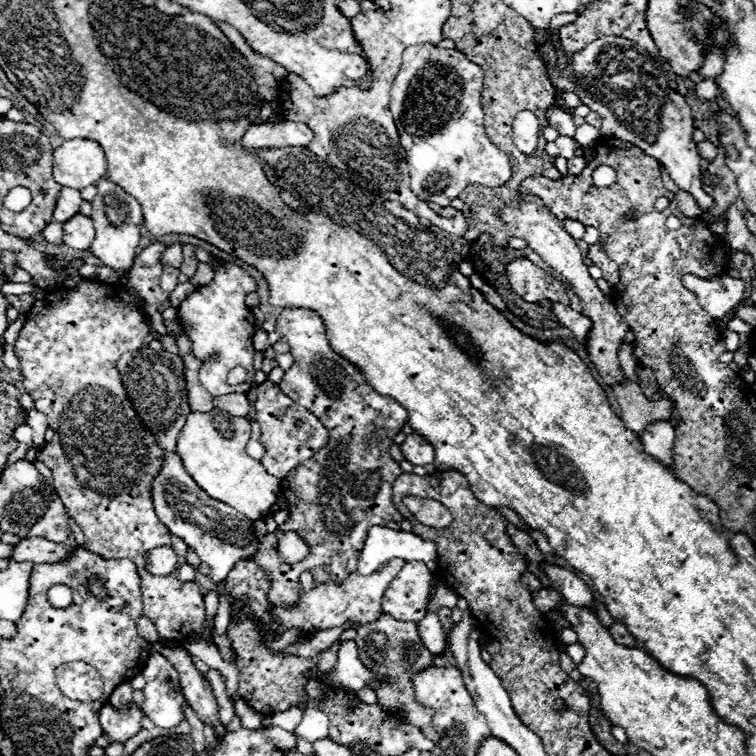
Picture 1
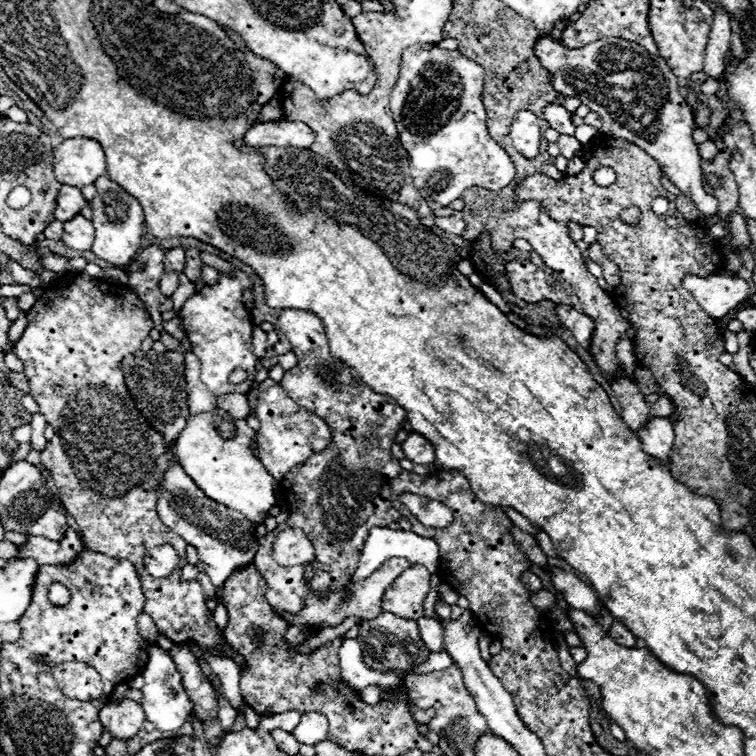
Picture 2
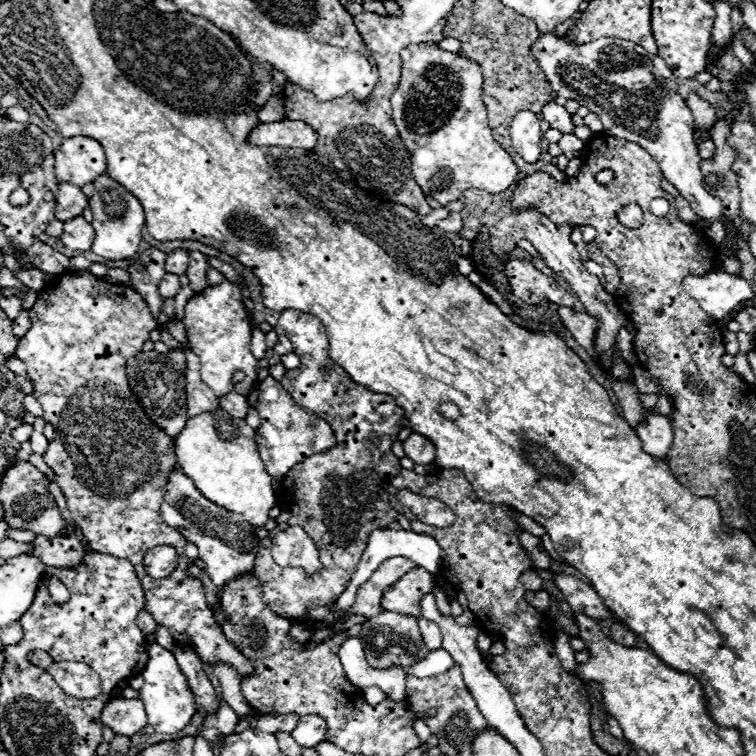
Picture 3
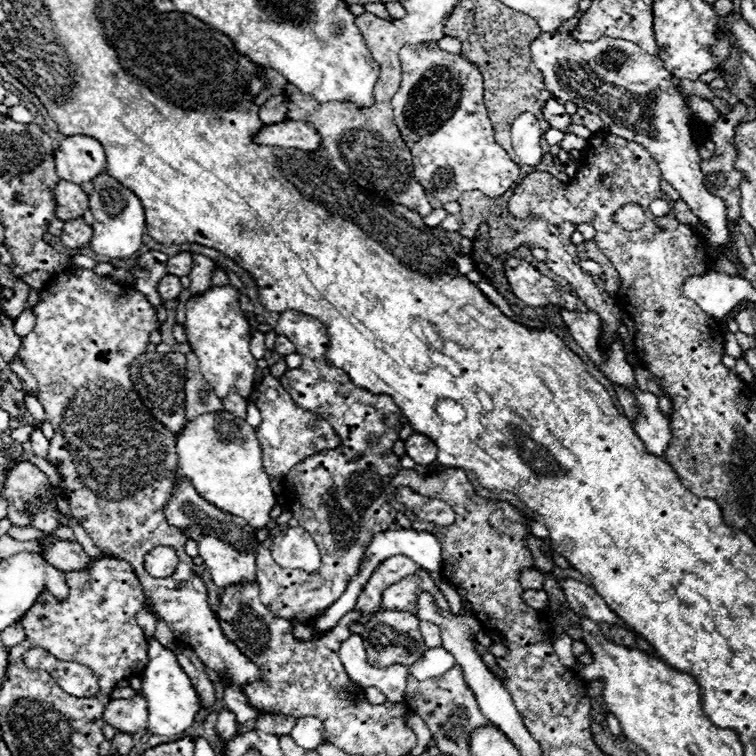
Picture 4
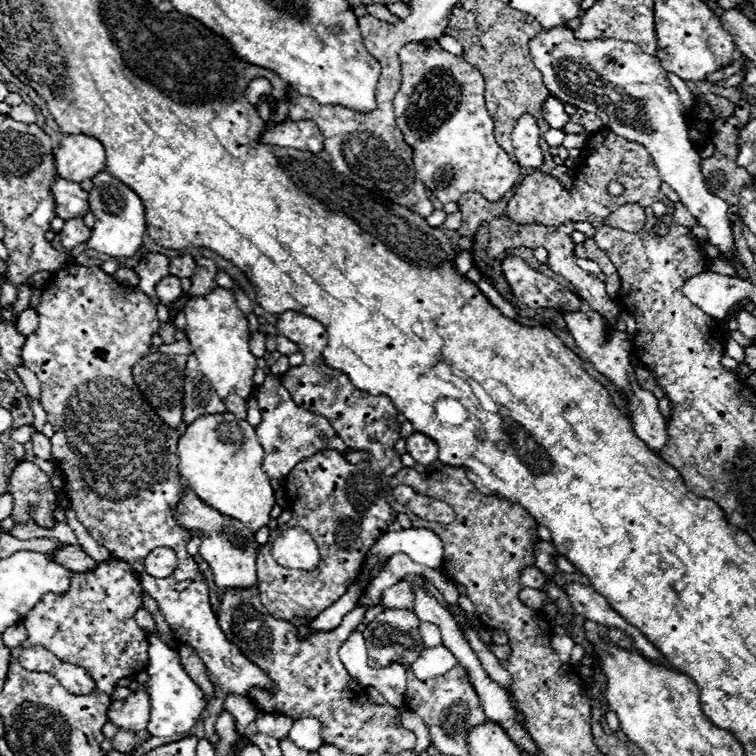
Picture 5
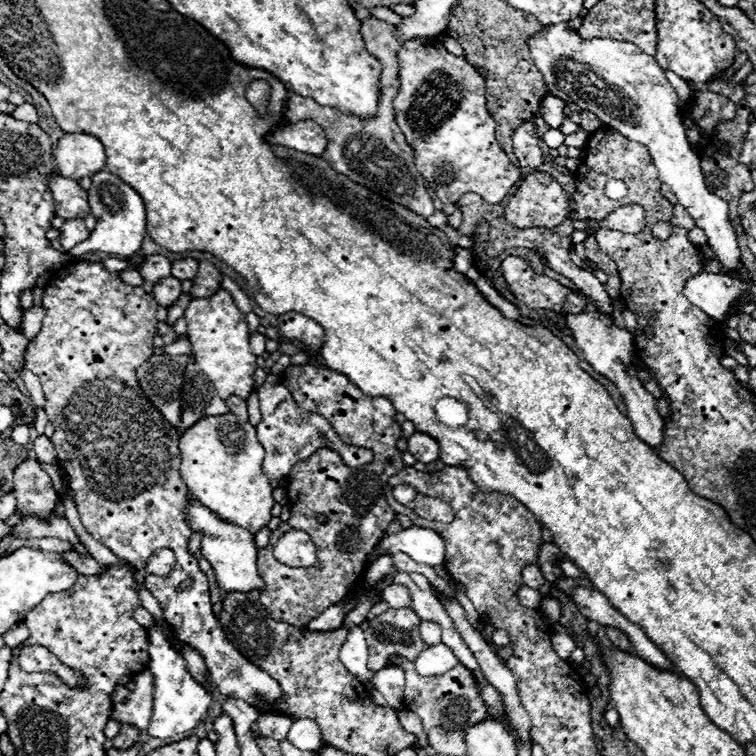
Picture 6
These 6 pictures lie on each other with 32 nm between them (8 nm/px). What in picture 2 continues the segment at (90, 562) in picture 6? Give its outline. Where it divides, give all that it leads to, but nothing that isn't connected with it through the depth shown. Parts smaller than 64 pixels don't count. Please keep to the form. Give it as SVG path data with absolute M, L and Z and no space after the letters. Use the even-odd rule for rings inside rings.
M68 530L66 538L60 542L44 536L32 536L20 546L16 558L36 558L40 564L68 564L80 550L84 550L84 544L78 540L74 530Z

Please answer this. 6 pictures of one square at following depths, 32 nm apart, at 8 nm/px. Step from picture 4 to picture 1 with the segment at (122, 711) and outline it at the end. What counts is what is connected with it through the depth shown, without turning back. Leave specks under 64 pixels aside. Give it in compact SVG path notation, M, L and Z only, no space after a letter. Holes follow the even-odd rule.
M106 704L104 710L100 710L100 726L102 726L104 734L108 736L108 744L112 744L112 742L124 744L128 738L132 738L136 732L140 732L140 728L142 728L140 716L142 716L142 710L136 704L124 712L118 712Z

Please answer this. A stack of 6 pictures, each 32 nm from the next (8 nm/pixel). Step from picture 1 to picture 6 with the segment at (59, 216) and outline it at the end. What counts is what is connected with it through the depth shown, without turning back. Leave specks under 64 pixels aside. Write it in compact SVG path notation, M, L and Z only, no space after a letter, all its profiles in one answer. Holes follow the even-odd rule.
M54 174L50 180L50 192L54 196L56 216L70 220L70 218L84 218L90 214L88 194L86 190L80 188L78 182Z

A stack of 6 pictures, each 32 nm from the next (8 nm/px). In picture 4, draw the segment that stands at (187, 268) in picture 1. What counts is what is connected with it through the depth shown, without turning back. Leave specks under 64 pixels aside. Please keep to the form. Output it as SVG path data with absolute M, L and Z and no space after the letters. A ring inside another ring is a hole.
M192 254L192 268L190 268L190 292L192 294L204 294L204 290L208 290L210 284L210 274L214 270L214 264L210 258L202 256L202 254Z

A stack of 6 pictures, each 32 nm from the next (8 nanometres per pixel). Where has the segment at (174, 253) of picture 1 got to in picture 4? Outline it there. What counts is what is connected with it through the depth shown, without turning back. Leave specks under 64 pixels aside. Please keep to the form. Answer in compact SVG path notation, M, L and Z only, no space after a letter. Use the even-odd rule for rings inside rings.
M178 252L176 256L170 256L166 262L170 274L174 276L188 276L190 268L192 268L192 258L188 252Z

